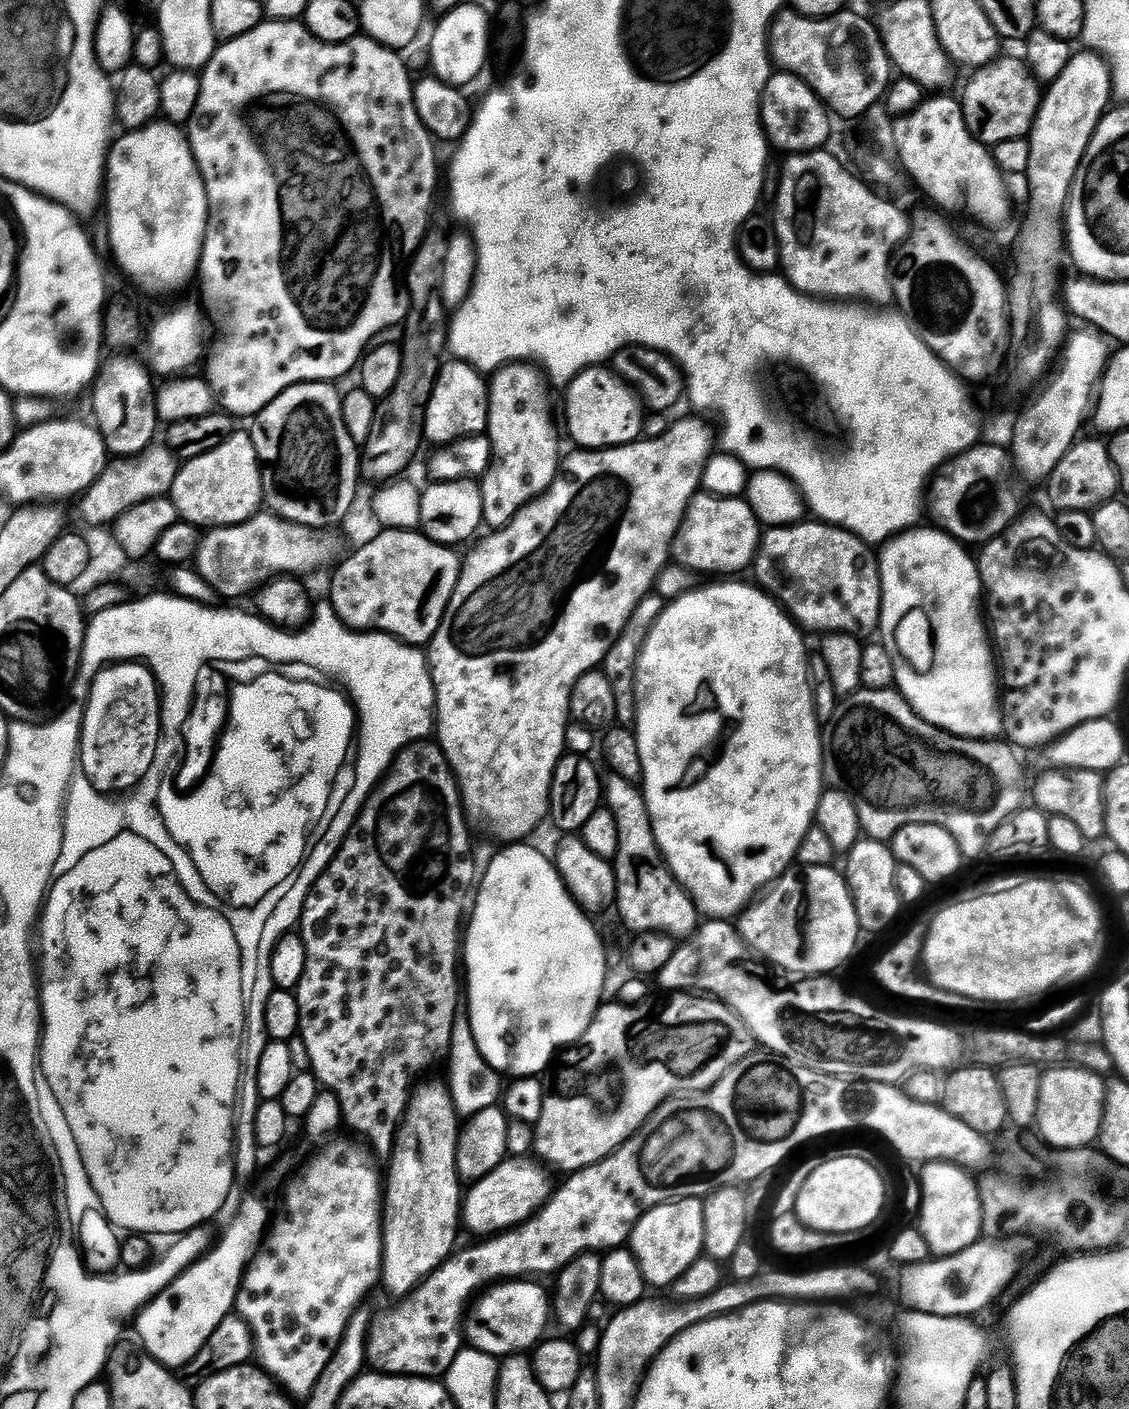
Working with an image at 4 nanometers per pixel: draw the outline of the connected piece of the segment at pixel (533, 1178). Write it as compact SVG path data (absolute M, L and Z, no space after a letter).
M508 1158L494 1169L486 1178L475 1181L467 1189L462 1200L462 1224L476 1235L476 1238L488 1238L493 1234L508 1231L543 1208L548 1197L554 1191L551 1184L538 1169L524 1158Z

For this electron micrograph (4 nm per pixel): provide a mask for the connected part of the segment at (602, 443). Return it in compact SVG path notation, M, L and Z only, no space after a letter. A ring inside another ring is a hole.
M593 366L582 371L565 388L564 414L577 449L622 448L641 439L644 412L636 394L611 369Z

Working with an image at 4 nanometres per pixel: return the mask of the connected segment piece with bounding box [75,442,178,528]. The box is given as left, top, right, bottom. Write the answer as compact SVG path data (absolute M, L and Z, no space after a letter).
M153 443L137 458L116 458L104 465L102 474L81 492L76 504L76 516L88 528L104 528L115 525L126 510L134 510L147 500L159 496L168 496L174 486L174 478L178 471L176 455L163 443Z

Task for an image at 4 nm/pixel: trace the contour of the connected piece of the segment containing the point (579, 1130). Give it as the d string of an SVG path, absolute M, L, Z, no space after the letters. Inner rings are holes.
M700 994L700 1002L672 1002L670 1006L663 998L657 998L657 1000L649 998L642 1001L641 1004L613 1002L613 1004L605 1003L601 1006L596 1011L596 1017L590 1022L586 1034L582 1034L582 1038L577 1040L575 1044L563 1049L555 1061L554 1072L556 1068L556 1077L553 1078L552 1088L550 1084L542 1102L542 1118L538 1118L538 1122L534 1126L536 1134L535 1155L540 1155L550 1167L557 1168L558 1171L564 1172L563 1174L581 1172L584 1168L606 1159L617 1148L621 1148L635 1132L640 1131L642 1125L652 1117L659 1104L666 1103L673 1096L689 1092L704 1092L708 1088L713 1088L722 1078L722 1074L726 1074L726 1070L730 1070L730 1066L734 1066L739 1060L746 1058L754 1051L754 1041L750 1030L733 1012L729 1016L722 1014L723 1004L721 1000L711 998L702 1002L702 994Z

